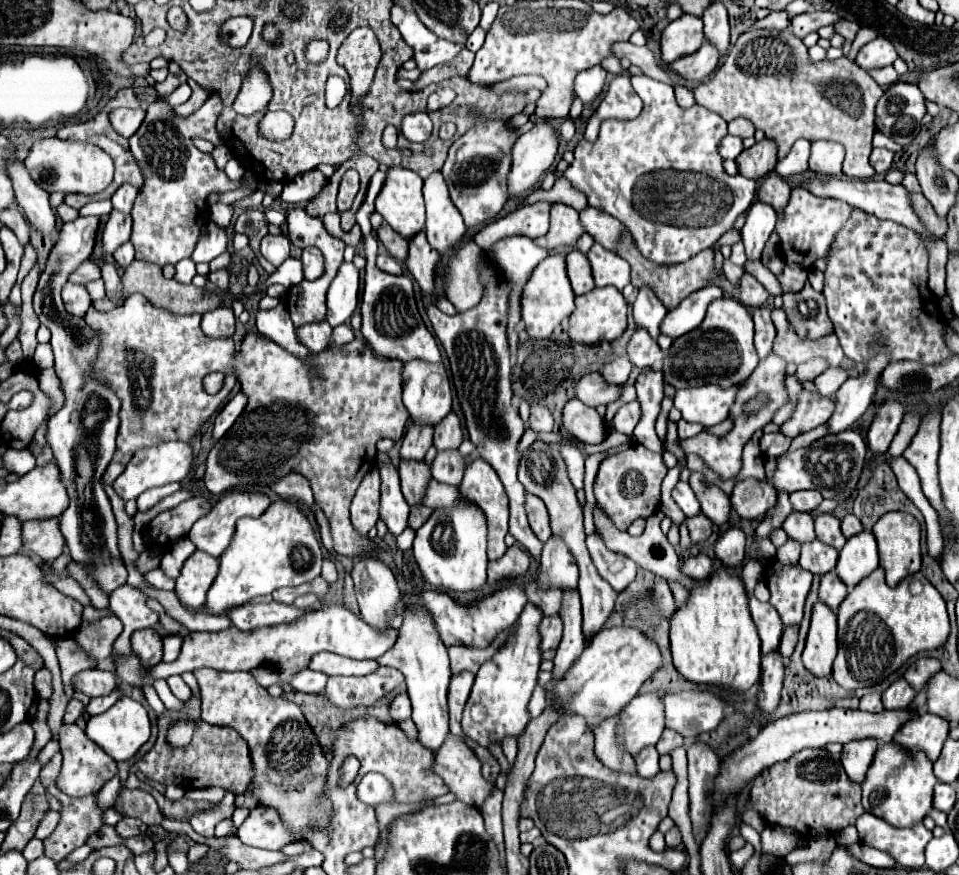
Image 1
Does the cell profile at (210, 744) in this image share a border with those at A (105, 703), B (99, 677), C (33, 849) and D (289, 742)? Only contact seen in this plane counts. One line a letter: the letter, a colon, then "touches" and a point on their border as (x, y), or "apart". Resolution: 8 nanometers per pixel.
A: apart
B: apart
C: apart
D: touches (232, 729)

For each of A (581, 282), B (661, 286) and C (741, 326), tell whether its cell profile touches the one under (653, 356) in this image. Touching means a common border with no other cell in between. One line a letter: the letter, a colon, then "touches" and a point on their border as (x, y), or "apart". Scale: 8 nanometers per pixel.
A: apart
B: apart
C: touches (662, 361)

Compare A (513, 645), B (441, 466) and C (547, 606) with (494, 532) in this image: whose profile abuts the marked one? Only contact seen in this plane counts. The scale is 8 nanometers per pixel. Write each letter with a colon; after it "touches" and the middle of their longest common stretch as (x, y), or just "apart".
A: apart
B: touches (462, 476)
C: apart

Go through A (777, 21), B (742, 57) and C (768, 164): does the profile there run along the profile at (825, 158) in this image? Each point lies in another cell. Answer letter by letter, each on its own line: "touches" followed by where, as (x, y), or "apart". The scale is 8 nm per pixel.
A: apart
B: touches (835, 142)
C: apart

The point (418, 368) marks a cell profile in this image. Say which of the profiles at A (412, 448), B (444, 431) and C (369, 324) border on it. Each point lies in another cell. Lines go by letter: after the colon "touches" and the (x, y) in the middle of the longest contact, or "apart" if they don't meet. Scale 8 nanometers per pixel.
A: touches (421, 426)
B: touches (442, 418)
C: touches (422, 361)

